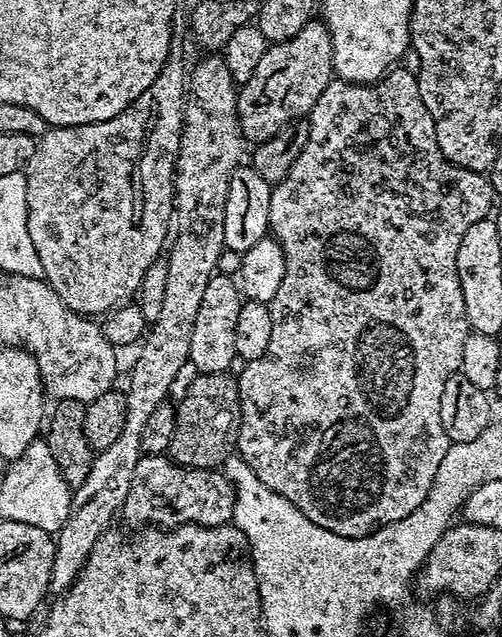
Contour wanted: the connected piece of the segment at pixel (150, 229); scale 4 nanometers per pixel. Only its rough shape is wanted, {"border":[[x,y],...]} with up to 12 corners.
{"border":[[178,59],[124,113],[50,127],[28,233],[70,311],[133,300],[168,243]]}

